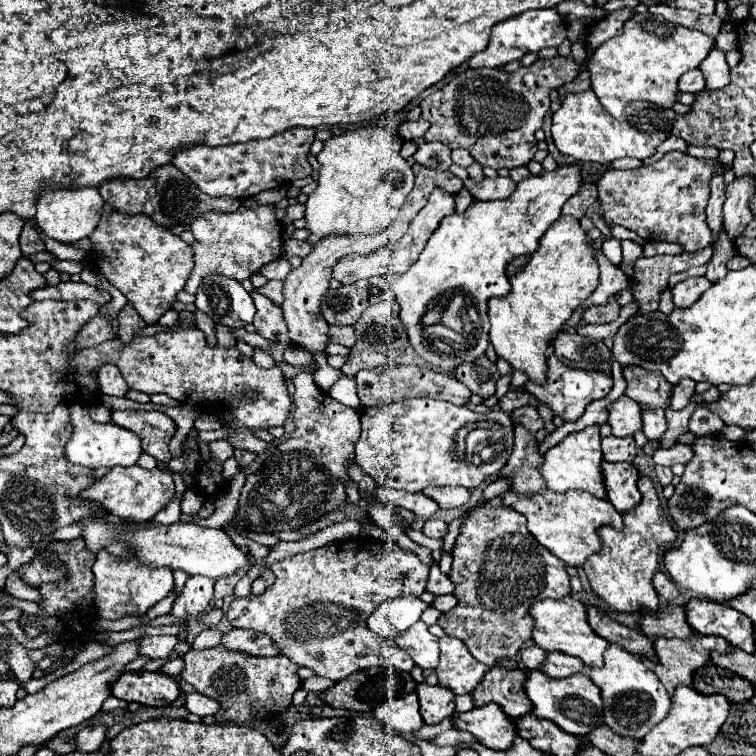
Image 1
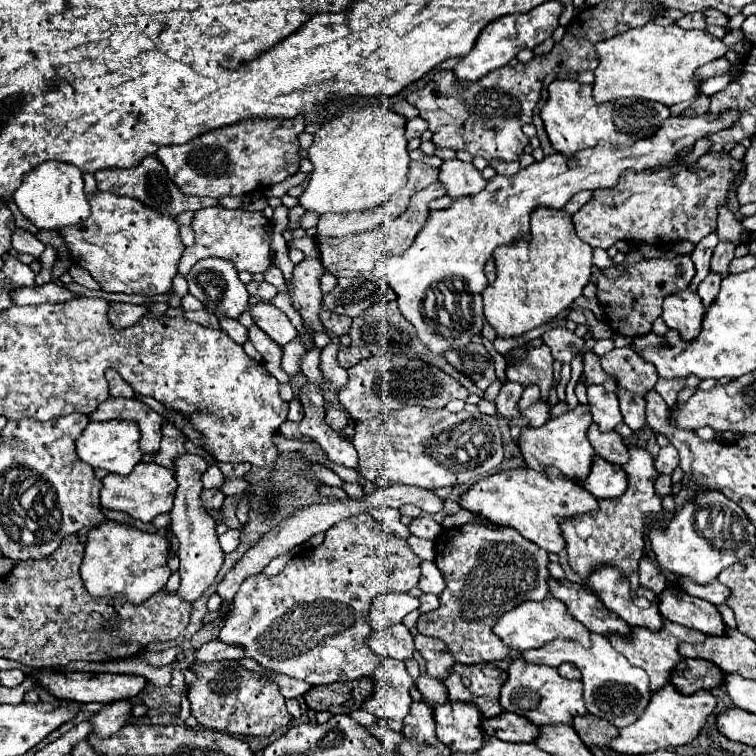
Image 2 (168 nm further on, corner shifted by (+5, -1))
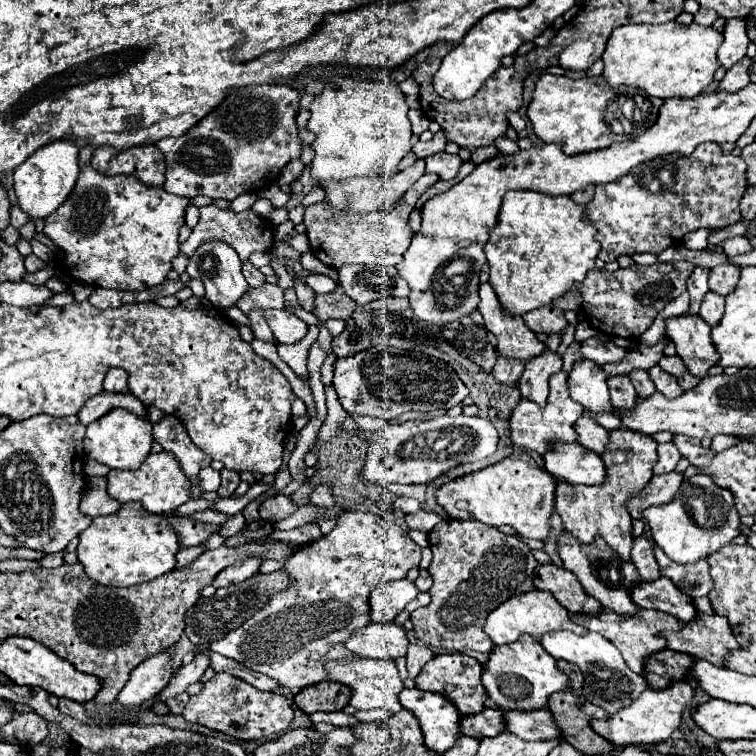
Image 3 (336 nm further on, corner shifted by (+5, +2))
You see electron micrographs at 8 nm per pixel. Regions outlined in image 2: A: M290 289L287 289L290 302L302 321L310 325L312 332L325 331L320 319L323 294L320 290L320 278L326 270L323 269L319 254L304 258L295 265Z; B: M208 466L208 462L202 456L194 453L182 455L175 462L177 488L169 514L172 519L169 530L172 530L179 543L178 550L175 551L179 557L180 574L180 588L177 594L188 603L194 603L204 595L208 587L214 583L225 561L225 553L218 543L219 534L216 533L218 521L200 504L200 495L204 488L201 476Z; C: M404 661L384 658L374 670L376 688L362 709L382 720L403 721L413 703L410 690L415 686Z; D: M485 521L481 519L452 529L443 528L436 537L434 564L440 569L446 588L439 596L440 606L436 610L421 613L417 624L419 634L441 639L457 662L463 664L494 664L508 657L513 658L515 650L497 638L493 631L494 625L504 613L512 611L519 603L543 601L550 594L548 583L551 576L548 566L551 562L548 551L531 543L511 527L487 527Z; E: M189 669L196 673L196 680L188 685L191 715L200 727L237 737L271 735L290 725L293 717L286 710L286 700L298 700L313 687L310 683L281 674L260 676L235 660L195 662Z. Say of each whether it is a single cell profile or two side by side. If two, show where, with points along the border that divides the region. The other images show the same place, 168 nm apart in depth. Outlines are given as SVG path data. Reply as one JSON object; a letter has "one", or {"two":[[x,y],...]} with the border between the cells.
{"A":"one","B":"one","C":"one","D":"one","E":{"two":[[268,678],[271,678],[276,683],[280,693],[286,699]]}}

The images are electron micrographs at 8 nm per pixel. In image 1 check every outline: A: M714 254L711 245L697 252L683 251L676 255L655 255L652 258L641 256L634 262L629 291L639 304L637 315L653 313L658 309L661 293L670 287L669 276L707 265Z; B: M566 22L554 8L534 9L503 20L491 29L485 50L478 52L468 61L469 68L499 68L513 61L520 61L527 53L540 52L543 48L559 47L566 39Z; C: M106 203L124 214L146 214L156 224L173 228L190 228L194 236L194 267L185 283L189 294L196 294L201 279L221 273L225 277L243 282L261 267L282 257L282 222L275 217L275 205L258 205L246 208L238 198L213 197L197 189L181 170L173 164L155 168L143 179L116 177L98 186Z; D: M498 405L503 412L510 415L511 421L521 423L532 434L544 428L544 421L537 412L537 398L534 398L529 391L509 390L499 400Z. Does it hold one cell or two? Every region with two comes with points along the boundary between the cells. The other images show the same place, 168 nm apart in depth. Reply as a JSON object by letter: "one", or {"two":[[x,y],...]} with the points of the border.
{"A":"one","B":"one","C":{"two":[[242,205],[229,212],[212,210],[203,212],[189,223],[189,227]]},"D":{"two":[[536,407],[533,405],[521,405],[510,415]]}}

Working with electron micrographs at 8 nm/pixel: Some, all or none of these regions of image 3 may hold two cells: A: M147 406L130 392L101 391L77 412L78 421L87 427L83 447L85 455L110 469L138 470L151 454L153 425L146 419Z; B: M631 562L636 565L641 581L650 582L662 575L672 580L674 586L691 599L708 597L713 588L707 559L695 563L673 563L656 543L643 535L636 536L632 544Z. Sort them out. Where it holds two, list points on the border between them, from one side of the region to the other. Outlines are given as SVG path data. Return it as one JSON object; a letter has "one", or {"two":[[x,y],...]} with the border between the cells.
{"A":{"two":[[145,418],[128,409],[116,407],[91,421],[86,426]]},"B":{"two":[[653,543],[653,554],[660,574]]}}

